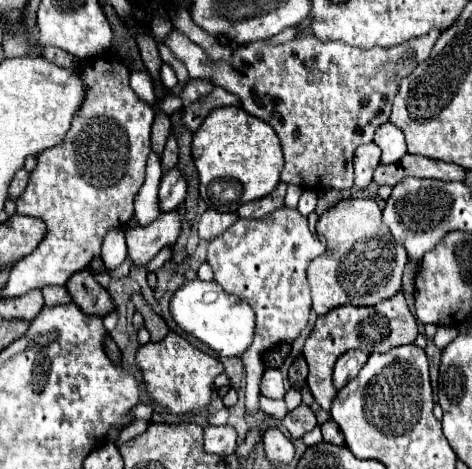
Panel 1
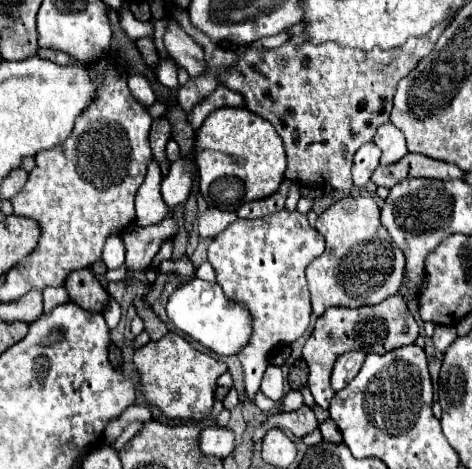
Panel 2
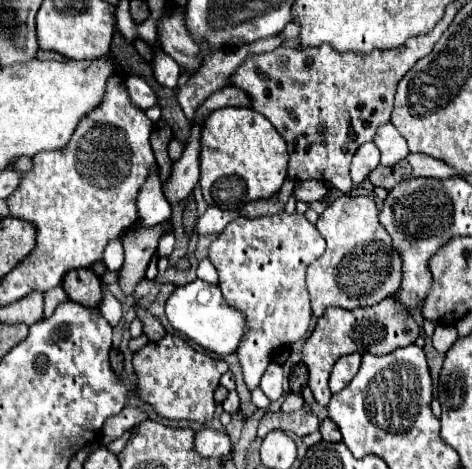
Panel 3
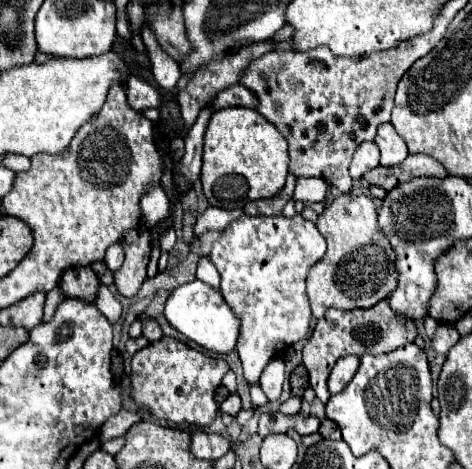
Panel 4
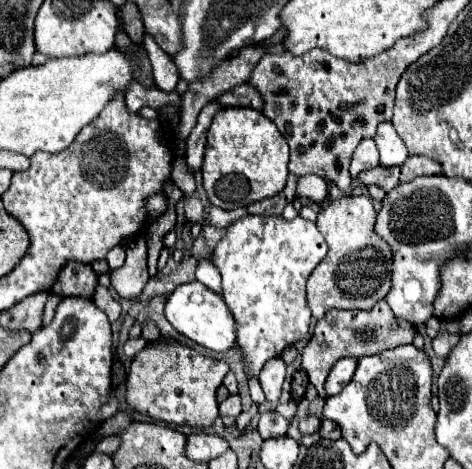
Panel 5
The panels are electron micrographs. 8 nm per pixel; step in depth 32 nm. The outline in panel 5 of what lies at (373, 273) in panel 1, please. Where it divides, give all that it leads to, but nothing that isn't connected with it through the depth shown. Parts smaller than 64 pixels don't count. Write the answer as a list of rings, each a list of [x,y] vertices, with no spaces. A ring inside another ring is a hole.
[[[346,196],[342,200],[334,200],[318,214],[316,226],[328,244],[328,254],[308,278],[306,298],[316,320],[334,308],[370,310],[388,294],[392,254],[388,244],[376,236],[374,220],[376,212],[372,198],[368,196]]]

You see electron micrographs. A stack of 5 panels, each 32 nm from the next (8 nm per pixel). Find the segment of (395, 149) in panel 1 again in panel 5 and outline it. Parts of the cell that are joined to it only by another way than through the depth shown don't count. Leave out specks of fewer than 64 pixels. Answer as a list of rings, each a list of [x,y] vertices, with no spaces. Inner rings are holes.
[[[390,122],[378,124],[374,142],[380,152],[380,166],[400,166],[406,162],[408,158],[406,146]]]

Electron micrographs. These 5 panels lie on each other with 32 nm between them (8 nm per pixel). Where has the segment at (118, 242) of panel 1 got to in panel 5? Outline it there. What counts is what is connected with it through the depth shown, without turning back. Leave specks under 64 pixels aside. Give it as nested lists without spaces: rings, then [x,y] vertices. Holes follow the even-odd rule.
[[[122,246],[112,248],[112,252],[108,252],[108,256],[106,256],[106,260],[108,260],[108,264],[110,264],[112,270],[114,268],[120,268],[124,264],[124,258],[126,258],[126,252],[124,252]]]

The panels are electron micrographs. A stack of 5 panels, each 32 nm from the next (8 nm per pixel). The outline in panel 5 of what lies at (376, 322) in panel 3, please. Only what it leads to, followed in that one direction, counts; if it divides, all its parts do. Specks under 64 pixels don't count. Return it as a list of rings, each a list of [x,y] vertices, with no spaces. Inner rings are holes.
[[[384,300],[376,302],[372,310],[330,310],[322,320],[318,320],[310,342],[302,350],[302,370],[308,374],[308,380],[316,386],[318,394],[326,398],[324,380],[330,368],[344,356],[366,356],[380,354],[388,348],[396,348],[400,344],[410,344],[416,334],[412,324],[400,324],[394,320],[392,310]]]

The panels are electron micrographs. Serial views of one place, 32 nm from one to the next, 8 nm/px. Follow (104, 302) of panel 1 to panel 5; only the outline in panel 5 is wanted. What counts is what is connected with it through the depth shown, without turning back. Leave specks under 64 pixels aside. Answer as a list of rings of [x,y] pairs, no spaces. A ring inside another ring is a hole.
[[[70,260],[60,270],[54,286],[50,288],[50,294],[56,294],[60,298],[64,296],[88,296],[92,298],[94,288],[98,280],[90,264],[82,264],[76,260]]]

